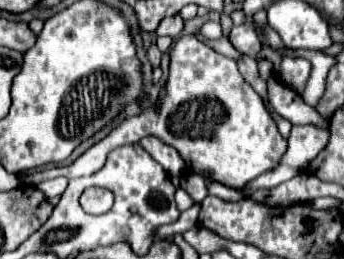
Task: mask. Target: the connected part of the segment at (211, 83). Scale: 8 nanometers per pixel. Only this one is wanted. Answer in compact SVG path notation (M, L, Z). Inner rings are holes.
M180 36L170 50L166 94L158 98L152 108L144 108L140 114L124 118L106 138L90 146L78 160L74 160L74 164L46 168L24 176L24 182L40 184L56 176L64 176L68 180L90 176L104 166L110 150L122 144L140 142L144 136L154 136L176 148L190 174L202 176L206 170L210 182L220 182L234 190L244 188L246 182L276 168L286 152L286 140L278 132L272 116L268 116L262 98L242 78L236 62L214 52L194 36Z

